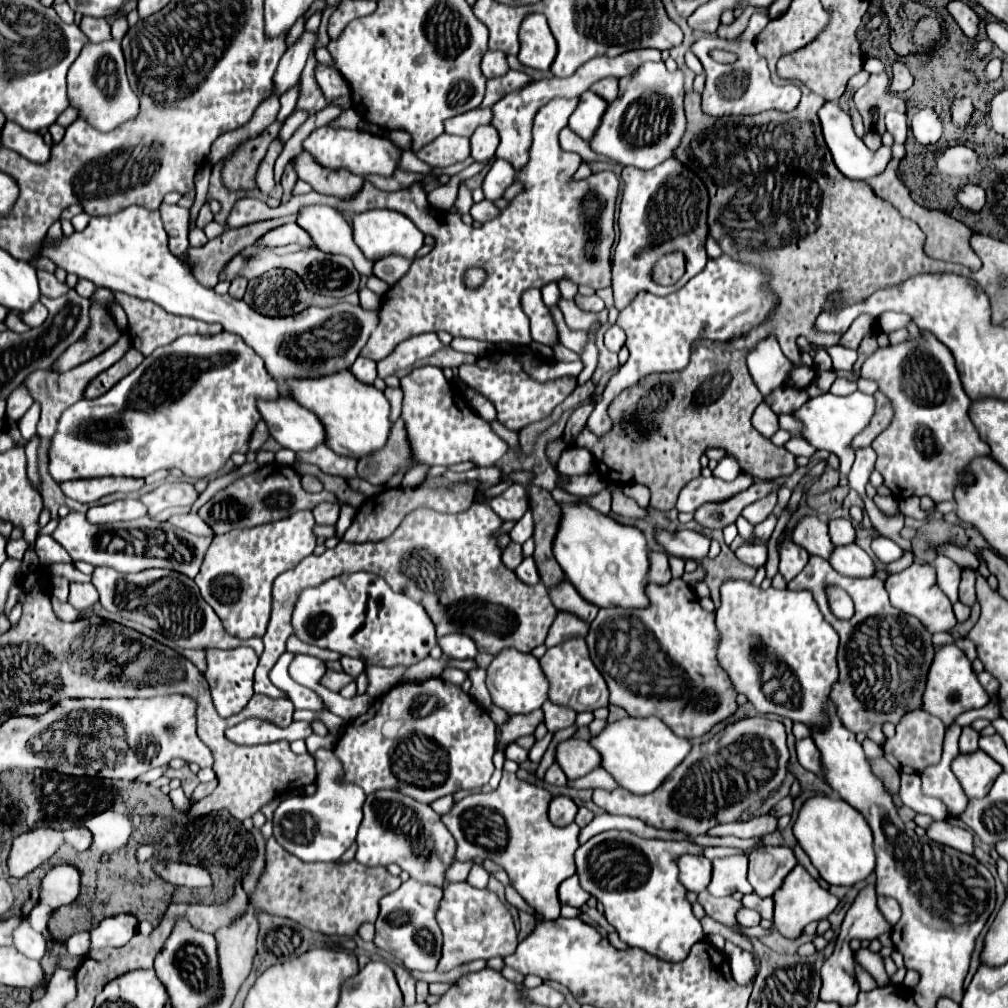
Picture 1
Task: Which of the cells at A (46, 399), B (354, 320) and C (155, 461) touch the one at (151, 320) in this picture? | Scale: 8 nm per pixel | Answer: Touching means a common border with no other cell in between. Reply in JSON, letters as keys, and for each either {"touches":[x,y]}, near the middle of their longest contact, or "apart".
{"A":{"touches":[129,338]},"B":{"touches":[168,311]},"C":{"touches":[183,335]}}

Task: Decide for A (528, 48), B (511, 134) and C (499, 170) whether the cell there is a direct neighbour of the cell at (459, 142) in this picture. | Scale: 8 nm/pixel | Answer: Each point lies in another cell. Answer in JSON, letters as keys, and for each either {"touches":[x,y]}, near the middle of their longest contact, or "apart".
{"A":"apart","B":"apart","C":"apart"}

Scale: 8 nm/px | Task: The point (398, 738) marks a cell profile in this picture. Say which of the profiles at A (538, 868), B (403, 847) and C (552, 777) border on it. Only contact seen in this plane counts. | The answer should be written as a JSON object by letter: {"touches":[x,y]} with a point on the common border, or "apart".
{"A":{"touches":[474,790]},"B":{"touches":[400,793]},"C":"apart"}

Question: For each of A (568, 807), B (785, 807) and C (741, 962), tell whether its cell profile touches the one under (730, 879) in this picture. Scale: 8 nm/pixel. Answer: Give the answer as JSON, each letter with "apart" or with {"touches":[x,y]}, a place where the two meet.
{"A":"apart","B":"apart","C":"apart"}

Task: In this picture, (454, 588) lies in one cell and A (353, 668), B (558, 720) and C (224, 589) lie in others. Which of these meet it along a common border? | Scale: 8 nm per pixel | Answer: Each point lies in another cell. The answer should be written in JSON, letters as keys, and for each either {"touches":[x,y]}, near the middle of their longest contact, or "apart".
{"A":"apart","B":"apart","C":{"touches":[271,590]}}

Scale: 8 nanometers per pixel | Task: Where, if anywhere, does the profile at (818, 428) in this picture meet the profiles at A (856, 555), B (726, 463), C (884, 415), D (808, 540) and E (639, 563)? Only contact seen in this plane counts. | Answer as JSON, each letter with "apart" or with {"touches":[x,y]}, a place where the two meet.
{"A":"apart","B":"apart","C":{"touches":[867,425]},"D":"apart","E":"apart"}

